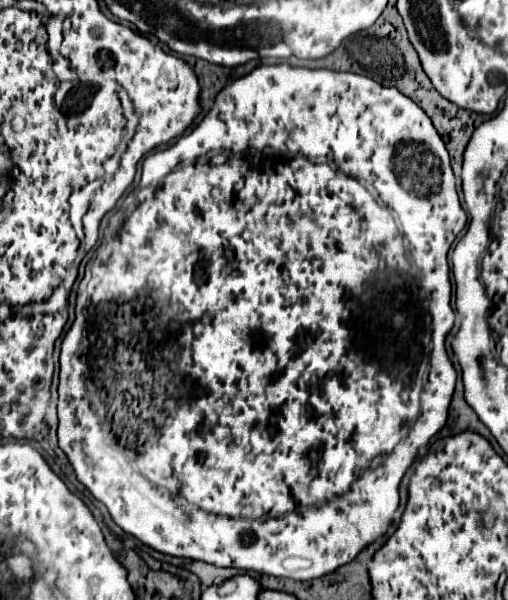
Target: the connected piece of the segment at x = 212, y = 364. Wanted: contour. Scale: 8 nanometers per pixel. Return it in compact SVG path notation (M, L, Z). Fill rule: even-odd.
M281 63L281 65L261 65L261 67L257 67L257 69L253 69L253 71L251 71L251 73L249 73L249 75L245 75L245 77L239 77L239 79L235 79L235 81L233 81L233 83L231 83L231 85L227 85L227 87L223 87L223 89L221 89L221 91L219 91L219 93L217 93L217 97L215 97L215 101L213 101L213 105L211 105L211 109L209 109L209 113L207 113L207 115L205 115L205 117L203 117L203 119L201 119L201 121L199 121L199 123L197 123L197 127L195 127L195 129L193 129L193 131L191 131L191 133L189 133L189 135L183 135L183 137L179 137L179 139L177 139L177 143L175 143L175 145L171 145L171 147L167 147L167 149L163 149L163 151L159 151L159 153L153 153L153 155L149 155L149 157L147 157L147 159L145 159L145 158L146 158L146 157L147 157L147 155L146 155L146 156L145 156L145 157L144 157L144 158L143 158L143 159L142 159L142 162L143 162L143 161L144 161L144 160L145 160L145 163L143 163L143 177L141 177L141 172L142 172L142 165L140 165L140 163L139 163L139 165L138 165L138 166L137 166L137 173L136 173L136 175L135 175L135 178L134 178L134 181L133 181L133 183L132 183L132 184L139 184L139 185L137 185L137 187L135 187L135 189L133 189L133 191L131 191L131 193L129 193L129 195L127 195L127 197L125 197L125 201L123 201L123 205L121 205L121 207L119 207L119 213L117 213L117 215L113 215L113 217L111 217L111 221L109 221L109 227L107 227L107 231L105 231L105 245L103 245L103 244L102 244L102 245L101 245L101 246L100 246L100 247L98 247L98 249L97 249L97 250L96 250L96 252L95 252L95 254L94 254L94 256L93 256L93 253L94 253L94 250L95 250L95 248L93 248L93 249L92 249L92 250L90 250L90 251L89 251L89 252L88 252L88 253L87 253L87 254L86 254L86 256L85 256L85 257L84 257L84 258L83 258L83 260L82 260L82 261L81 261L81 263L80 263L80 266L79 266L79 269L78 269L78 277L77 277L77 279L76 279L76 281L75 281L75 283L74 283L74 284L73 284L73 286L72 286L72 288L71 288L71 291L70 291L70 293L69 293L69 298L68 298L68 320L67 320L67 323L66 323L66 324L65 324L65 327L64 327L64 328L63 328L63 332L62 332L62 334L61 334L61 336L60 336L60 337L59 337L59 338L58 338L58 339L57 339L57 340L56 340L56 342L55 342L55 345L54 345L54 354L53 354L53 361L54 361L54 365L55 365L55 371L54 371L54 374L53 374L53 379L52 379L52 385L51 385L51 390L50 390L50 391L51 391L51 396L52 396L52 397L51 397L51 400L50 400L50 403L49 403L49 405L48 405L48 407L47 407L47 411L46 411L46 415L45 415L45 419L49 419L49 417L51 417L51 419L55 419L55 431L56 431L56 429L57 429L57 425L58 425L58 416L57 416L57 413L59 413L59 431L57 431L57 435L59 435L59 447L61 447L61 449L63 449L63 451L65 451L65 455L67 455L67 457L69 457L69 463L71 463L71 465L73 465L73 469L75 469L75 473L77 473L77 479L79 479L79 483L83 483L83 485L85 485L85 487L87 487L87 489L89 489L89 491L91 491L91 493L93 493L93 495L95 495L95 497L97 497L97 499L99 499L99 501L101 501L101 503L103 503L103 505L105 505L105 507L107 507L107 509L109 509L109 513L111 513L111 517L113 517L113 521L115 521L115 523L117 523L117 525L119 525L119 527L121 527L121 529L123 529L123 531L125 531L125 533L131 533L131 535L135 535L135 537L137 537L137 539L139 539L139 541L143 541L143 543L145 543L145 545L149 545L149 547L153 547L153 549L155 549L155 551L159 551L159 553L167 553L167 555L173 555L173 557L185 557L185 559L195 559L195 561L203 561L203 563L213 563L213 565L217 565L217 567L235 567L235 569L247 569L247 571L257 571L257 573L267 573L267 575L275 575L275 577L287 577L287 579L301 579L301 581L307 581L307 579L317 579L317 577L323 577L323 575L327 575L327 573L331 573L331 571L335 571L335 567L341 567L341 565L347 565L347 563L351 563L351 561L353 561L353 559L355 559L355 557L357 557L357 555L359 555L359 551L361 551L361 549L365 549L365 547L367 547L367 545L371 545L371 543L373 543L373 541L375 541L375 539L377 539L377 537L381 537L381 535L385 535L385 533L387 533L387 529L389 529L389 525L391 525L391 523L393 523L393 519L395 519L395 513L397 513L397 509L399 509L399 501L401 501L401 499L399 499L399 485L401 485L401 479L403 479L403 475L405 475L405 473L407 473L407 471L409 471L409 468L410 468L410 467L415 467L415 465L416 465L416 462L417 462L417 461L418 461L418 459L419 459L419 449L421 449L421 447L423 447L423 445L427 445L427 443L429 443L429 439L431 439L431 437L433 437L433 435L435 435L435 433L437 433L437 431L441 431L441 429L443 429L443 427L445 427L445 423L447 423L447 415L449 415L449 413L447 413L447 405L449 405L449 403L451 403L451 395L453 395L453 389L455 389L455 379L457 379L457 371L455 371L455 367L453 367L453 363L451 363L451 359L449 359L449 353L447 353L447 347L445 347L445 337L447 337L447 333L449 333L449 331L451 331L451 327L453 327L453 319L451 319L451 303L449 303L449 299L451 299L451 279L449 279L449 263L447 263L447 251L449 251L449 247L451 247L451 243L453 243L453 241L455 241L455 237L457 237L457 235L459 235L459 233L461 233L461 229L463 229L463 227L465 227L465 223L467 223L467 215L465 215L465 211L463 211L463 209L461 209L461 205L459 205L459 199L457 199L457 191L455 191L455 175L453 175L453 171L451 171L451 163L449 163L449 153L447 153L447 147L445 147L445 143L443 143L443 139L441 139L441 135L439 135L439 133L437 133L437 129L435 129L435 127L433 127L433 123L431 123L431 119L429 119L429 117L427 117L427 113L425 113L425 111L423 111L423 109L421 109L421 107L419 107L419 105L417 105L417 103L413 103L413 101L411 101L411 99L409 99L409 97L405 97L405 95L403 95L403 93L399 93L399 91L397 91L397 89L395 89L395 87L383 87L383 85L379 85L379 83L377 83L377 81L373 81L373 79L369 79L369 77L363 77L363 75L357 75L357 73L339 73L339 71L329 71L329 69L303 69L303 67L291 67L291 65L287 65L287 63ZM399 179L411 179L411 191L409 191L409 189L405 189L405 187L403 187L403 183L401 183L401 181L399 181ZM291 285L297 285L297 293L293 293L293 289L291 289ZM409 329L417 329L417 331L415 331L415 337L413 337L413 341L409 341ZM425 329L427 329L427 331L429 331L429 335L431 335L431 337L429 337L429 349L419 349L419 347L421 347L421 345L419 345L419 343L423 343L423 339L421 339L421 341L419 341L419 339L417 339L417 337L425 337L425 335L419 335L419 333L425 333ZM425 369L427 369L427 387L423 387L423 373L425 373ZM405 437L408 437L408 441L407 441L407 443L406 443L406 444L404 444L404 445L401 445L401 444L399 444L399 445L398 445L398 446L397 446L397 447L396 447L396 449L395 449L395 445L397 445L397 443L399 443L399 441L401 441L401 439L405 439Z

